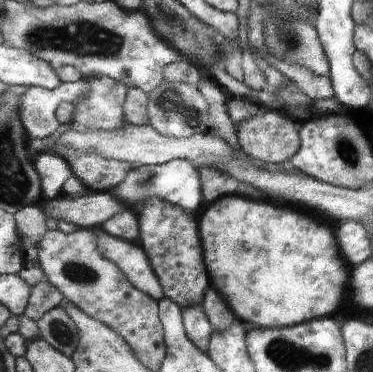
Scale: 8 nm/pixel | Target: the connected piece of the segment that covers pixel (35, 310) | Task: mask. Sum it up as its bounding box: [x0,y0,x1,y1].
[23,278,64,322]

